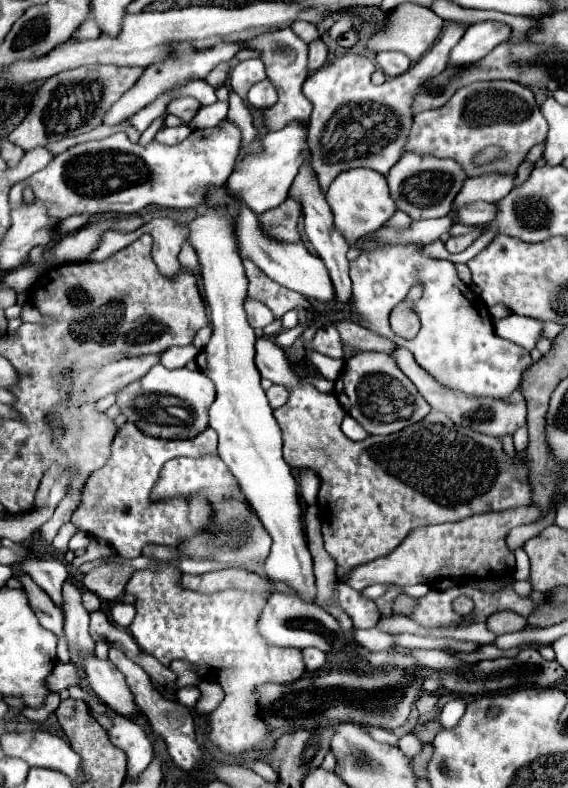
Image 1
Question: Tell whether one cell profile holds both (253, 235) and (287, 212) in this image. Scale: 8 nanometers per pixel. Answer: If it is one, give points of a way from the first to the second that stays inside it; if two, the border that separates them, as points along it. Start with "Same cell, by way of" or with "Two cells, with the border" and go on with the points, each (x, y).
Two cells, with the border (258, 215), (258, 223), (261, 225), (261, 230), (269, 238), (277, 242), (303, 242)

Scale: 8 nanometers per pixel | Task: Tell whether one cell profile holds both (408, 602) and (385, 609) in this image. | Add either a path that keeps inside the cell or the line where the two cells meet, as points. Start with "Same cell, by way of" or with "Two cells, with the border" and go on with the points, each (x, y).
Two cells, with the border (393, 615), (393, 604), (396, 598), (404, 594)

